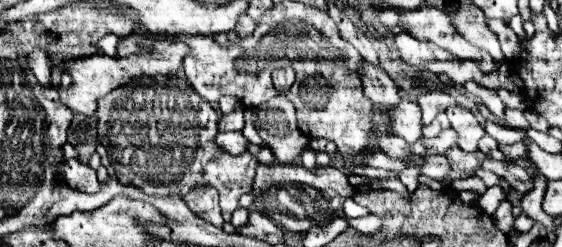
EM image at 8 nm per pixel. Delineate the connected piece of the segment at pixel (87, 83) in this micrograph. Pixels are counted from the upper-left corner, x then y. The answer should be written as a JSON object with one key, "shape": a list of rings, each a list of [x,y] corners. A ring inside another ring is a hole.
{"shape":[[[132,34],[132,36],[120,38],[120,44],[118,44],[118,56],[120,56],[120,60],[110,58],[110,56],[102,56],[102,54],[94,54],[94,56],[70,60],[72,86],[68,90],[60,92],[61,102],[73,114],[94,116],[96,114],[98,98],[104,98],[106,94],[110,94],[112,90],[116,90],[120,86],[146,80],[148,76],[156,78],[156,76],[176,74],[186,54],[188,54],[188,44],[184,44],[182,40],[168,40],[168,38],[146,36],[146,34]],[[142,44],[152,46],[154,50],[150,54],[148,52],[138,52],[138,46],[142,46]]]}

